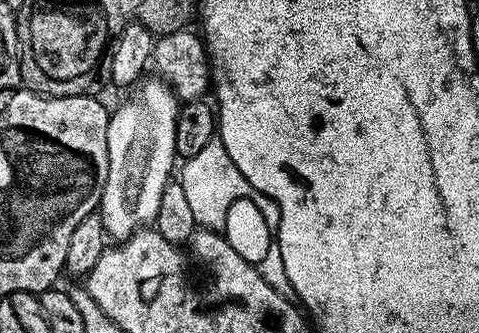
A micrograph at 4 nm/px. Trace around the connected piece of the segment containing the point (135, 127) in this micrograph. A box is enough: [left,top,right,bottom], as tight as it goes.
[97,79,181,241]

